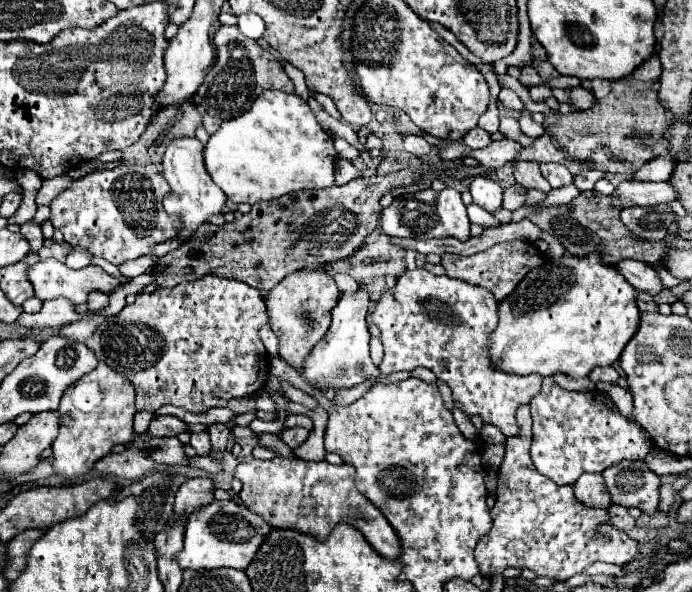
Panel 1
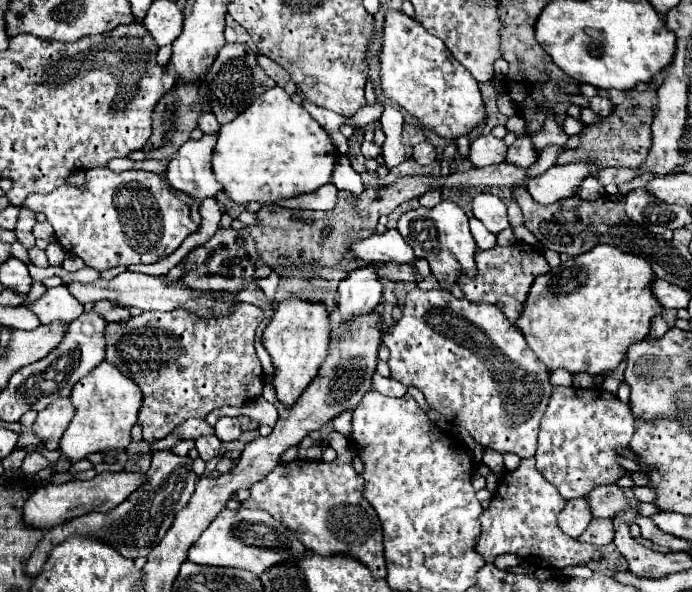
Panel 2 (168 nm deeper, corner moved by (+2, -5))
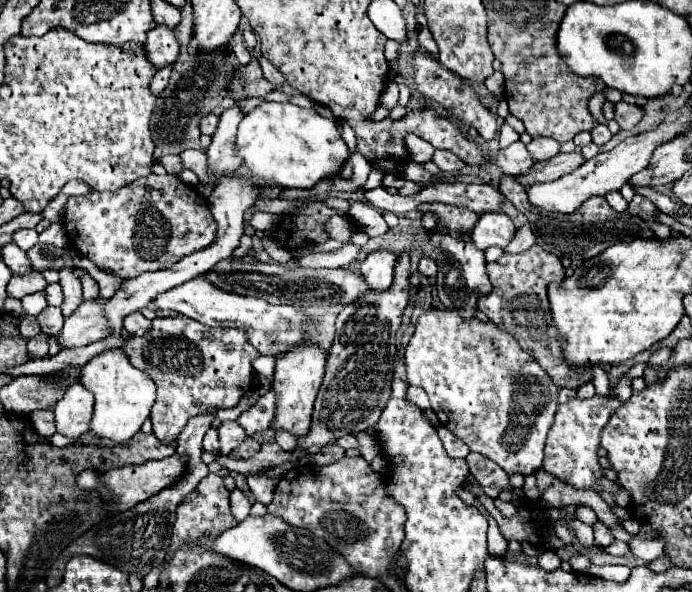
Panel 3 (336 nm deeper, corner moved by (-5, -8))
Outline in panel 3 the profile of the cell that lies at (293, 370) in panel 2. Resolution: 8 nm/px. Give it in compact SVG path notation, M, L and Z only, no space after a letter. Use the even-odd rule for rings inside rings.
M303 343L299 347L293 347L289 353L277 359L275 377L273 377L273 391L277 395L277 413L271 425L273 429L287 431L293 437L307 435L307 429L311 427L313 403L321 387L323 373L325 373L325 353L315 343Z

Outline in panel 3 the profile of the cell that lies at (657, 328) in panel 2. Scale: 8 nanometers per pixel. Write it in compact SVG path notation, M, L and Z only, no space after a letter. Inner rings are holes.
M659 349L659 351L651 353L651 359L649 359L649 365L651 365L653 369L659 369L661 365L667 365L669 357L671 357L671 349Z

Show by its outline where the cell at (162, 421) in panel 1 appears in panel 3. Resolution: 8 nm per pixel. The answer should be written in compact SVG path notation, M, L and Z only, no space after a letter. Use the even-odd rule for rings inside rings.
M225 421L219 427L219 441L221 441L221 447L225 449L225 455L229 455L245 437L247 433L237 421Z

